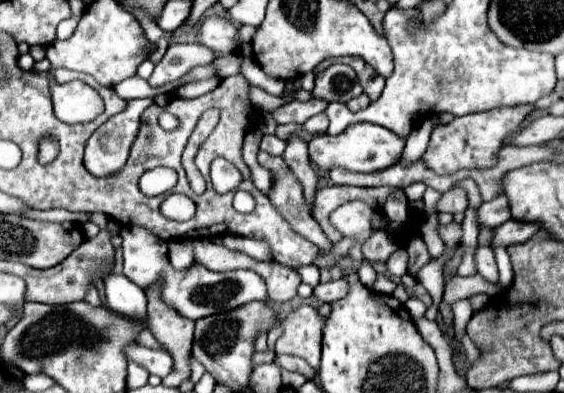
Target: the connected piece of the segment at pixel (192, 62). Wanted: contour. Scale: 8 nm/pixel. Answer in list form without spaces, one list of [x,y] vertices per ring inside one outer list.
[[[197,43],[169,45],[163,59],[155,65],[155,71],[149,77],[149,83],[153,87],[163,85],[167,81],[183,77],[191,67],[211,63],[213,59],[215,59],[215,51],[211,51],[211,49],[203,47],[203,45],[197,45]]]

